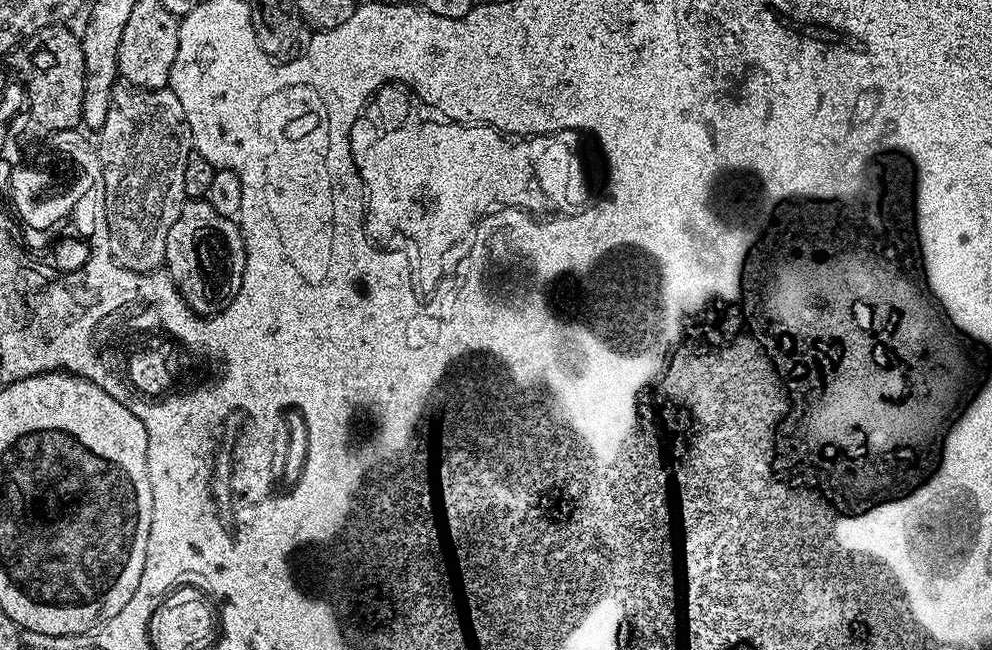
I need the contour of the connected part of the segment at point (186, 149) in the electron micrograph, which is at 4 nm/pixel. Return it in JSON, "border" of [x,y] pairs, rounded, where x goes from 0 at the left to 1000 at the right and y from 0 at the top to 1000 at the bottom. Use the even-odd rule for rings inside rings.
{"border":[[[117,132],[99,211],[111,391],[125,414],[154,420],[164,408],[167,365],[190,302],[188,265],[195,226],[186,171],[171,135]]]}

